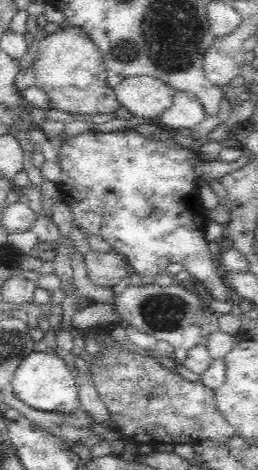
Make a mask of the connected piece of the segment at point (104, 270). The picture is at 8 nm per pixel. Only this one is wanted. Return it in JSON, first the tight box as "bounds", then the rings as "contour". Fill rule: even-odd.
{"bounds":[84,250,131,287],"contour":[[[90,250],[84,255],[84,264],[88,278],[96,286],[113,287],[131,273],[128,266],[112,250],[109,252]]]}

